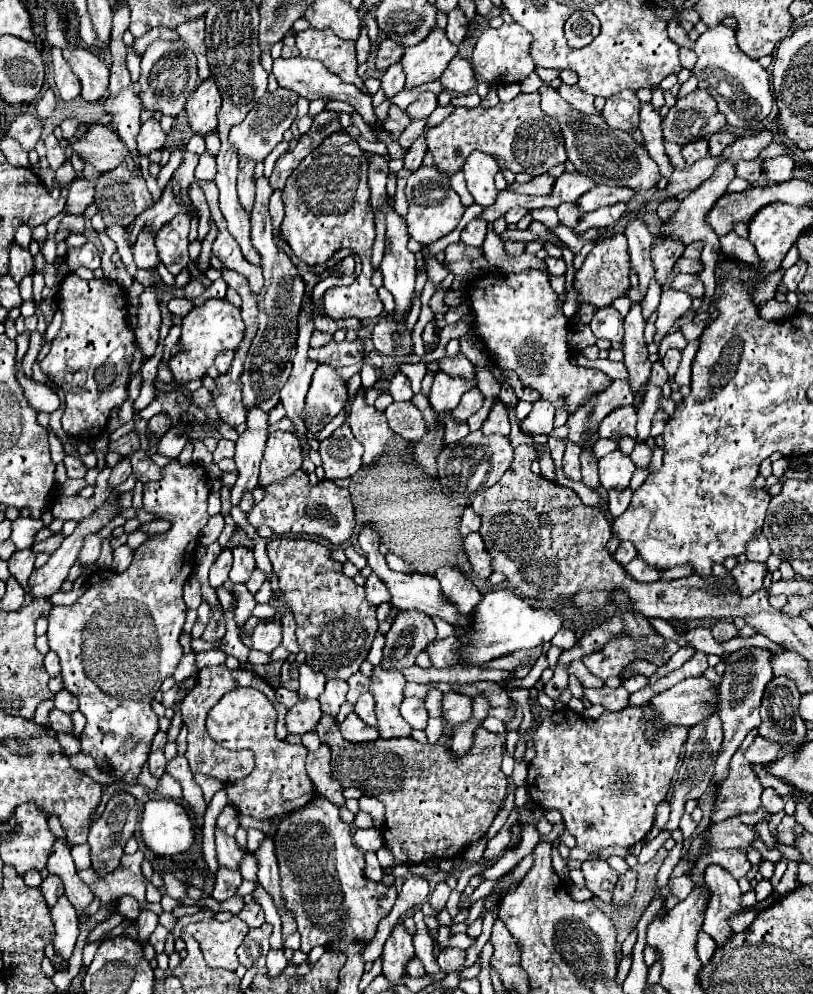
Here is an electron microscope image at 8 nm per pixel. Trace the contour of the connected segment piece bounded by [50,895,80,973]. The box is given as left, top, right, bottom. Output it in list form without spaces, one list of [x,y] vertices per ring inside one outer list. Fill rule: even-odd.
[[[60,899],[52,911],[52,923],[54,923],[54,951],[56,955],[60,955],[64,959],[64,969],[62,973],[68,971],[68,959],[72,957],[72,951],[74,951],[74,945],[78,941],[78,935],[80,935],[80,929],[78,929],[78,915],[76,915],[76,909],[72,907],[72,903],[66,899]]]

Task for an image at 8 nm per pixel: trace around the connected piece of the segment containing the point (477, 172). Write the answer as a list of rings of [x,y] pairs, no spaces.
[[[474,151],[470,159],[464,163],[464,175],[466,175],[466,185],[468,191],[472,193],[474,201],[488,207],[496,201],[496,187],[494,187],[494,175],[498,171],[498,163],[494,157]]]

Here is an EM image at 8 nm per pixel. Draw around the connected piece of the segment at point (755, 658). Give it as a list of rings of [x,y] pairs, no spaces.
[[[746,647],[740,651],[730,653],[728,657],[724,657],[724,665],[726,671],[722,675],[722,683],[718,687],[718,713],[722,719],[722,727],[724,727],[724,743],[716,761],[716,769],[714,769],[714,779],[718,779],[718,775],[722,775],[722,771],[726,771],[726,763],[730,763],[730,755],[734,755],[734,751],[740,747],[740,743],[744,741],[744,737],[758,727],[760,723],[760,699],[764,693],[766,683],[772,679],[772,661],[774,659],[774,651],[764,649],[764,647]]]

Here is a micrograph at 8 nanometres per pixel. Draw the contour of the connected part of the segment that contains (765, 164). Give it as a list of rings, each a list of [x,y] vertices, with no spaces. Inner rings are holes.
[[[788,155],[774,157],[774,159],[762,159],[762,175],[772,183],[784,183],[794,177],[796,161]]]

